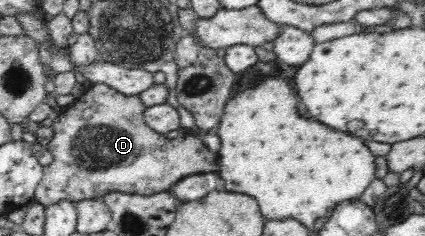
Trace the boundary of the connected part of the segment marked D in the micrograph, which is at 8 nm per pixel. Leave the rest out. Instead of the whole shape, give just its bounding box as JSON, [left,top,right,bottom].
[35,83,218,208]

